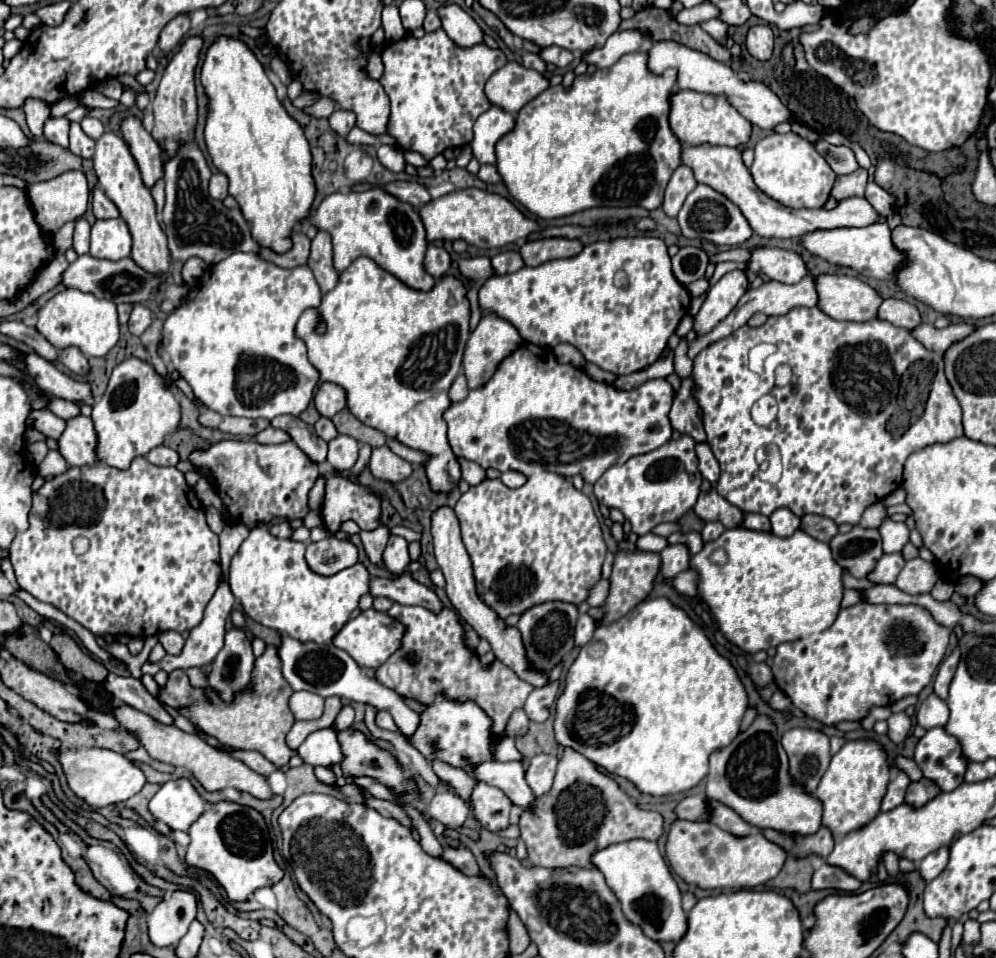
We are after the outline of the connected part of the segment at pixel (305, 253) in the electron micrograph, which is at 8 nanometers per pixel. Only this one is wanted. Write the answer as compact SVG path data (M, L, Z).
M295 226L293 228L293 234L291 234L291 250L287 250L285 254L275 254L273 250L269 248L259 248L259 256L267 262L273 262L281 268L295 268L295 266L301 266L301 264L307 264L307 258L309 258L309 244L311 240L305 236L303 228L301 226Z

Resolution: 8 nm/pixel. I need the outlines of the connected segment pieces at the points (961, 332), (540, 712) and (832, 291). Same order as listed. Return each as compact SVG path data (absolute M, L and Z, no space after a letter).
M921 322L921 326L917 326L917 330L911 330L913 338L917 338L927 350L933 352L945 352L953 342L963 340L967 334L971 334L975 330L975 326L971 324L949 324L943 330L937 330L935 326Z
M555 681L555 684L549 684L549 686L543 686L541 690L533 690L523 706L525 714L531 718L531 720L547 720L549 716L549 706L555 702L555 696L557 696L560 681Z
M837 274L817 276L817 308L835 320L867 322L877 318L881 296L863 280Z

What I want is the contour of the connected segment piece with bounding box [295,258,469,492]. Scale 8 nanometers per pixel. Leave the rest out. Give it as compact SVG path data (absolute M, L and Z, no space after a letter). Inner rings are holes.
M357 258L339 274L337 286L323 294L321 304L305 310L295 326L297 338L309 348L311 364L319 370L319 380L339 384L345 390L347 408L359 422L381 430L409 448L431 454L425 466L429 484L437 492L451 492L461 480L459 464L447 442L443 412L451 406L447 392L461 372L461 358L469 338L469 302L465 294L465 286L453 276L441 278L429 292L419 292L381 270L371 258ZM321 320L325 322L323 334L317 332Z

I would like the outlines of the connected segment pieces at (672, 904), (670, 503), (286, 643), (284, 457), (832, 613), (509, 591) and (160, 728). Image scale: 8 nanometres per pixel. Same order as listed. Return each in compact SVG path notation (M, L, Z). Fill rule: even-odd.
M629 840L611 844L593 856L593 864L603 872L607 886L621 902L625 918L637 924L651 940L677 942L687 930L687 914L681 908L681 892L671 876L655 842Z
M683 434L649 454L633 456L621 466L605 470L605 474L595 482L595 496L603 506L621 510L631 522L633 532L643 536L649 534L653 526L661 522L677 522L685 512L689 512L697 502L701 482L695 440Z
M281 634L281 644L277 646L277 656L281 660L283 678L291 684L293 690L309 690L309 692L315 692L323 698L339 696L349 702L369 704L375 710L389 710L399 732L405 738L411 738L415 734L415 730L419 726L419 714L413 712L397 692L385 688L375 678L367 676L367 672L361 666L357 666L357 662L353 662L353 658L349 654L335 648L333 644L319 646L315 642L301 642L297 638Z
M223 440L213 444L209 450L191 452L191 462L199 468L209 468L217 490L221 490L223 504L229 510L231 522L243 522L253 528L257 522L269 522L271 518L299 520L307 508L307 492L319 478L319 466L313 462L295 442L281 442L263 446L255 440L237 442ZM245 500L247 506L239 506Z
M743 526L731 528L717 540L705 542L703 550L691 556L689 564L699 578L697 594L707 602L719 630L747 654L823 632L841 610L843 570L833 560L829 546L803 530L779 538L773 532L757 532ZM717 548L727 552L725 564L711 562L711 554Z
M535 474L527 478L521 488L507 488L499 478L485 478L481 484L471 486L465 494L461 494L455 504L455 514L461 522L463 544L473 564L477 596L503 620L511 614L523 614L531 606L551 600L579 606L587 600L589 590L601 580L607 546L599 520L593 512L591 500L573 486L571 478L563 474Z
M117 706L117 708L113 708L111 714L119 722L119 726L125 726L125 730L129 730L129 734L133 734L139 740L139 744L149 752L151 758L189 770L203 784L205 790L213 792L213 790L223 790L223 788L231 786L231 788L249 792L255 798L269 798L271 796L271 790L269 790L269 786L267 786L267 782L265 782L265 778L261 774L253 772L243 762L231 758L227 752L221 752L221 750L209 746L197 734L183 732L177 726L161 724L155 718L149 718L149 714L133 710L131 706Z

